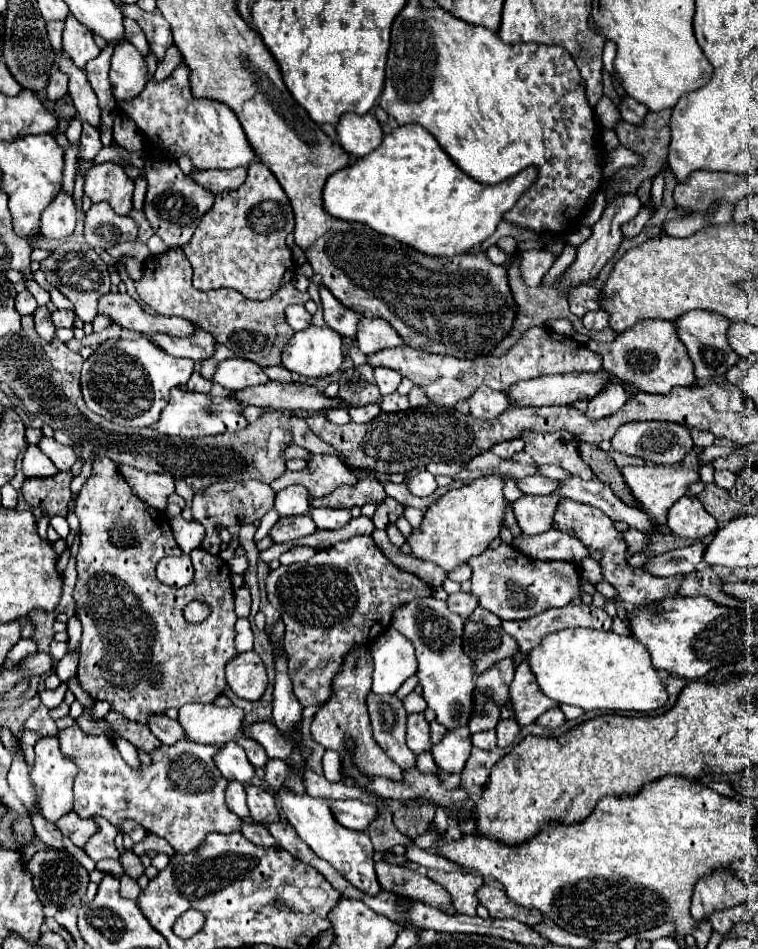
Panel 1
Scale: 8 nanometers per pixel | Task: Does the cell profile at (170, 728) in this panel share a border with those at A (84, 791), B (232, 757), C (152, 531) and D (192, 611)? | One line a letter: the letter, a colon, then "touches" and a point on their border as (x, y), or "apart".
A: touches (173, 744)
B: apart
C: touches (154, 715)
D: apart

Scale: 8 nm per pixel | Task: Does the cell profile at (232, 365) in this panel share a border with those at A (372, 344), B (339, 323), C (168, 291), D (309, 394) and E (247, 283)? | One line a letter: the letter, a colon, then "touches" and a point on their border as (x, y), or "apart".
A: apart
B: apart
C: touches (250, 360)
D: touches (250, 387)
E: apart

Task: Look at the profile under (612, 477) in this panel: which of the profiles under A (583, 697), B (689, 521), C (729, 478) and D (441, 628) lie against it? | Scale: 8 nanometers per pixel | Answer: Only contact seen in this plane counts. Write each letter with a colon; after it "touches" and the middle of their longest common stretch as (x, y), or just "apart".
A: apart
B: apart
C: apart
D: apart

